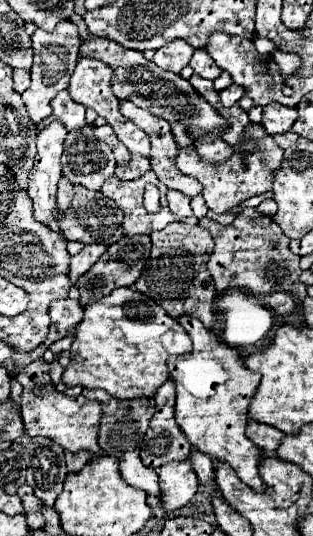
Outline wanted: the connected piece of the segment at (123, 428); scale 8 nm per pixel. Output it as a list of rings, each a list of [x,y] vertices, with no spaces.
[[[84,390],[82,392],[86,398],[98,400],[104,404],[102,408],[102,422],[100,422],[100,432],[98,432],[98,444],[104,450],[104,454],[116,456],[120,462],[120,474],[122,478],[134,486],[144,490],[146,494],[154,494],[156,498],[160,498],[160,488],[158,488],[158,474],[152,468],[146,468],[140,460],[140,442],[148,430],[148,422],[152,420],[154,412],[156,412],[156,404],[154,398],[136,398],[136,400],[116,400],[110,398],[106,392],[102,390]]]

